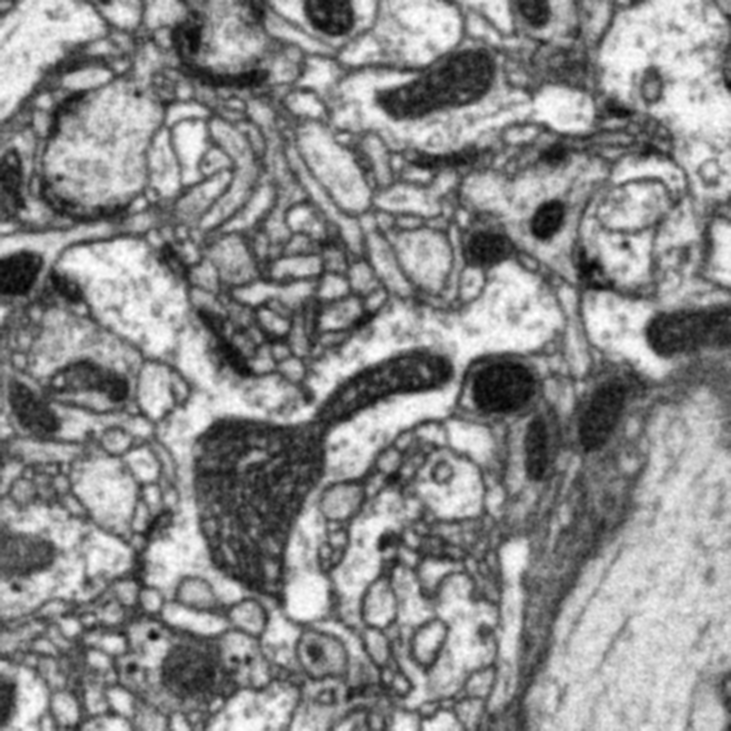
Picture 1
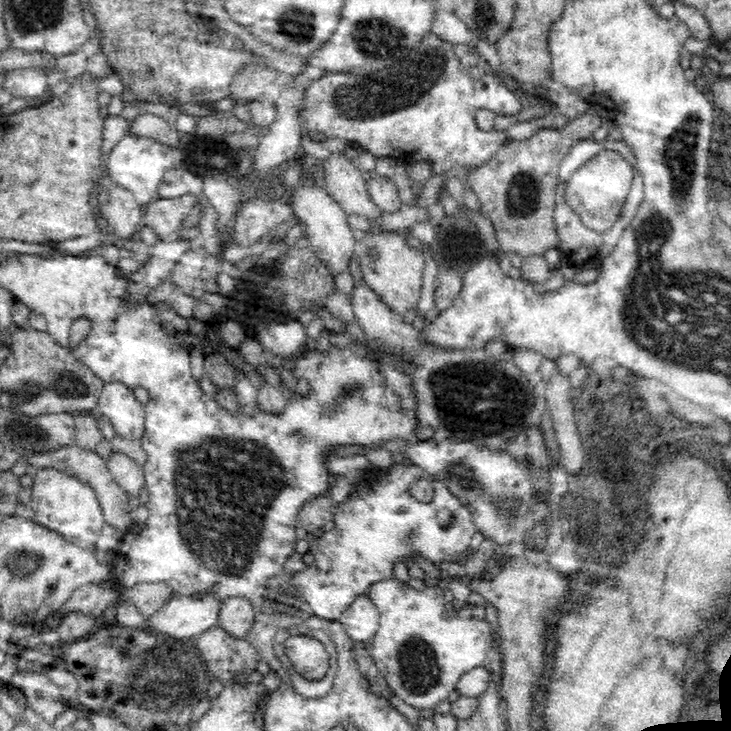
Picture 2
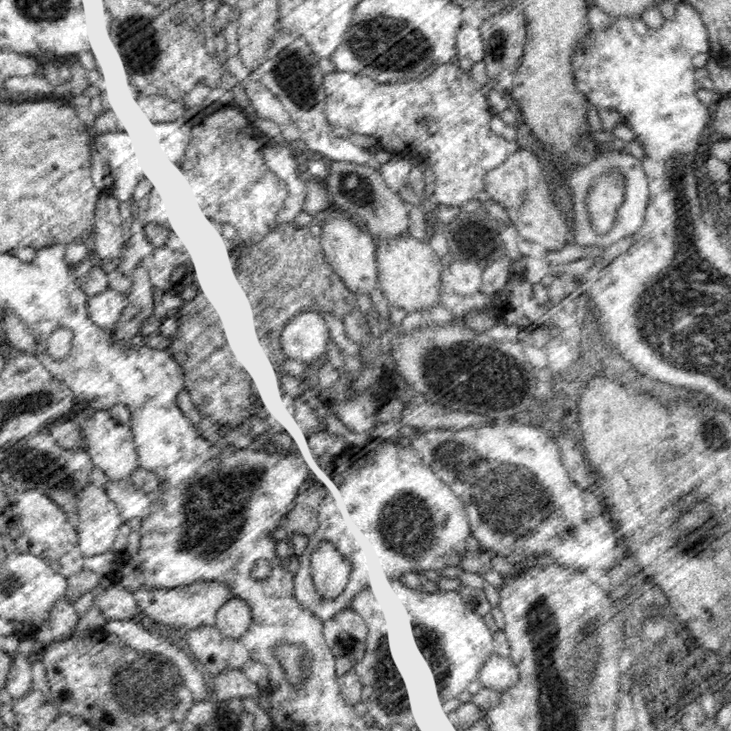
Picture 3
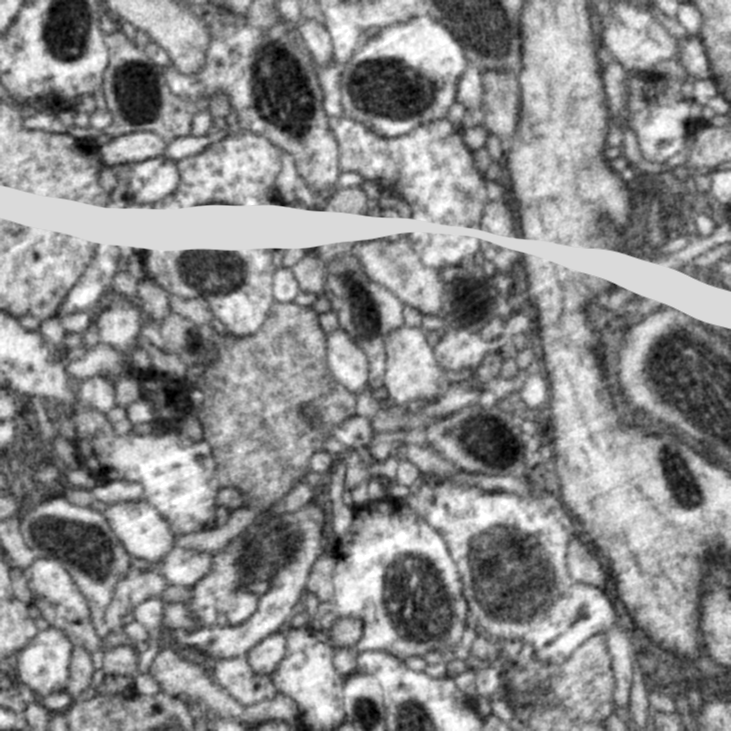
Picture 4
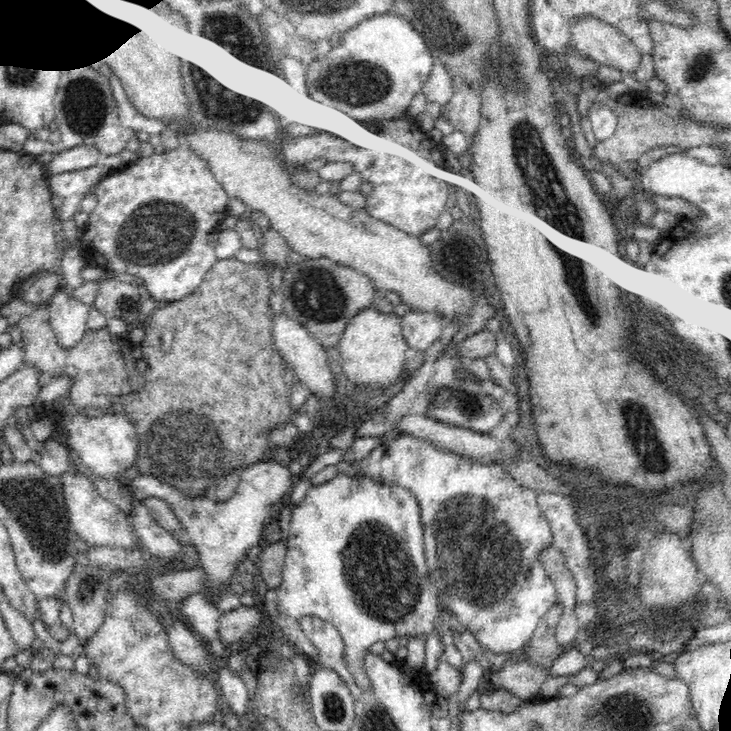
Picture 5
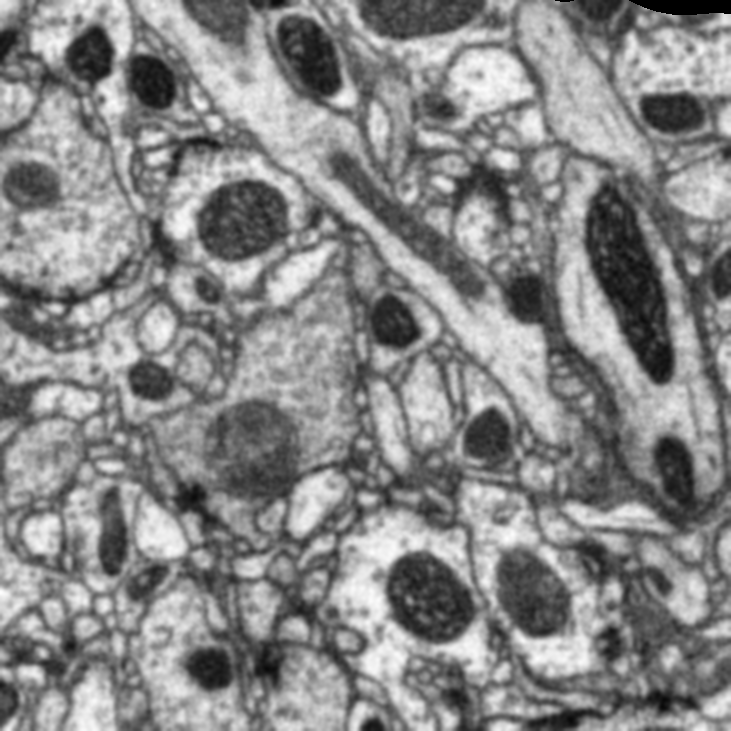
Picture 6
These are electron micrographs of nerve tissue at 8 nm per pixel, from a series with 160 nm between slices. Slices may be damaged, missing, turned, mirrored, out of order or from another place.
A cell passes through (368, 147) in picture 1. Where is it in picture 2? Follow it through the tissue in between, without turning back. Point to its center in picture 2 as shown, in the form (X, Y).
(345, 185)

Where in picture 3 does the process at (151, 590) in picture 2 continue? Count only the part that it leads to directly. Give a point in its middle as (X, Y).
(118, 604)

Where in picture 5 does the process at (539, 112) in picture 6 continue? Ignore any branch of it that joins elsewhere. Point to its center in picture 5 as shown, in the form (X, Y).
(439, 88)

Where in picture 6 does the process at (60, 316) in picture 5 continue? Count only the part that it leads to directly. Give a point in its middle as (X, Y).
(157, 330)

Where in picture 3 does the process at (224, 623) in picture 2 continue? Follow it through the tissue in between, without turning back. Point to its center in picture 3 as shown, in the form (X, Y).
(234, 618)

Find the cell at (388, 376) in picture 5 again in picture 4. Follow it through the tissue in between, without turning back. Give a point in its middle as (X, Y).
(410, 370)

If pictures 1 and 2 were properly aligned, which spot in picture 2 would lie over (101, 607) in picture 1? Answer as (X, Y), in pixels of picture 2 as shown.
(70, 620)

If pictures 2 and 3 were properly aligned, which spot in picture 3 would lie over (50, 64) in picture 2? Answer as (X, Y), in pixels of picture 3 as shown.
(52, 55)

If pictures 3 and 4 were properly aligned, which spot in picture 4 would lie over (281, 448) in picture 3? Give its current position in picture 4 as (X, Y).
(302, 505)

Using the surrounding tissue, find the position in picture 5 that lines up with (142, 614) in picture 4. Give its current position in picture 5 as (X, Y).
(86, 581)

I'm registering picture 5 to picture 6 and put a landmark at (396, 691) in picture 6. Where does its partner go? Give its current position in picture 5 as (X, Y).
(362, 683)

